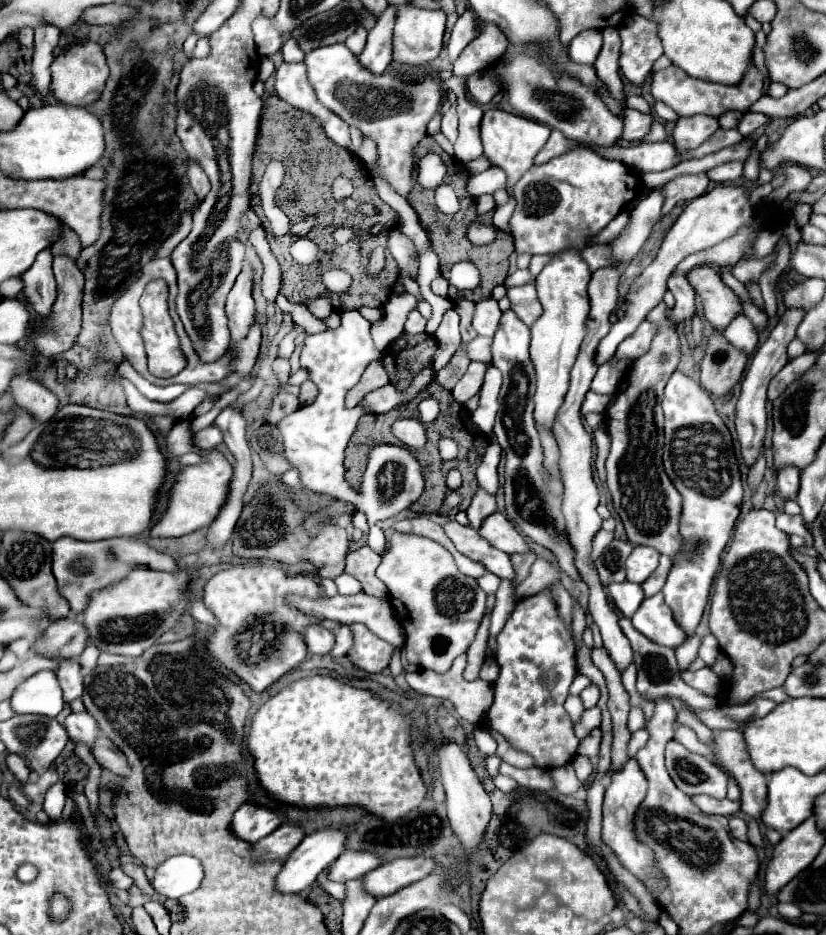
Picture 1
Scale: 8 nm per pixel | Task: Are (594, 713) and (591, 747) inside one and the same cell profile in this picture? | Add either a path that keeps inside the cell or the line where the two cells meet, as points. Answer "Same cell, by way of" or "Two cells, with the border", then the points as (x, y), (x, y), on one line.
Two cells, with the border (581, 741), (585, 737), (588, 737), (589, 733), (593, 732), (593, 729), (600, 727)

